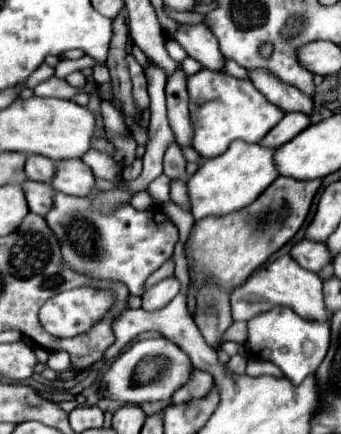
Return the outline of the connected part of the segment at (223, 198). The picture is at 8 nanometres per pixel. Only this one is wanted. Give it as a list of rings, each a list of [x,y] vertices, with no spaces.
[[[233,141],[219,157],[207,159],[195,175],[187,181],[187,195],[195,221],[209,215],[227,215],[253,203],[263,189],[267,189],[279,177],[273,165],[273,149],[261,149],[257,143]]]

